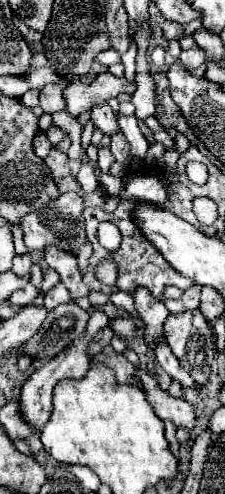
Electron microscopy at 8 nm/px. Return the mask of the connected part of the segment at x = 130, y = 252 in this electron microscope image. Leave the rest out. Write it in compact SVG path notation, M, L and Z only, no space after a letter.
M120 200L118 208L108 214L108 218L112 218L112 222L120 228L120 234L122 234L122 244L120 244L120 250L118 252L106 252L100 244L98 244L98 238L94 242L90 242L94 246L94 260L100 260L100 258L112 258L116 262L116 268L118 268L118 280L114 284L114 290L124 290L124 292L134 292L134 286L146 286L152 290L154 298L162 298L162 290L166 286L178 286L180 290L186 290L190 288L194 282L190 282L186 276L178 274L160 254L158 250L154 250L154 246L150 246L150 242L146 242L142 238L142 234L138 234L138 228L134 228L134 224L130 222L130 206L134 206L136 200Z

